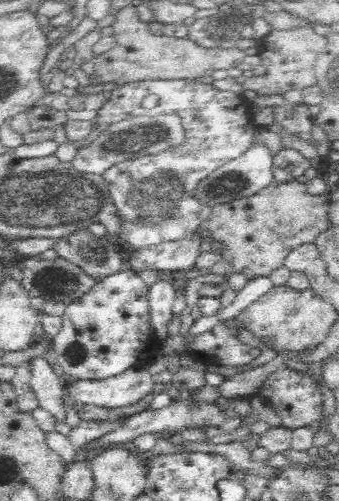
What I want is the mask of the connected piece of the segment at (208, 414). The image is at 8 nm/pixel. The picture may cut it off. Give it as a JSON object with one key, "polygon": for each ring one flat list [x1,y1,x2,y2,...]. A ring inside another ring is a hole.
{"polygon":[[172,401,168,407,164,407,158,410,148,409,144,413,138,413,136,415,126,418,120,422,117,426,114,426,109,432,106,432,104,435,89,441,84,445,82,449,82,457,86,459,86,456,92,455,92,453,104,453,108,451,109,445,124,445,128,441,133,441,138,435,144,433,153,433,155,435,164,435,167,436,180,431,184,427,197,427,197,425,202,420,209,420,212,418,216,425,220,425,224,421,224,416,220,413,219,408,215,404,208,404,205,402,200,402,195,408,188,408,184,402,175,402]]}

